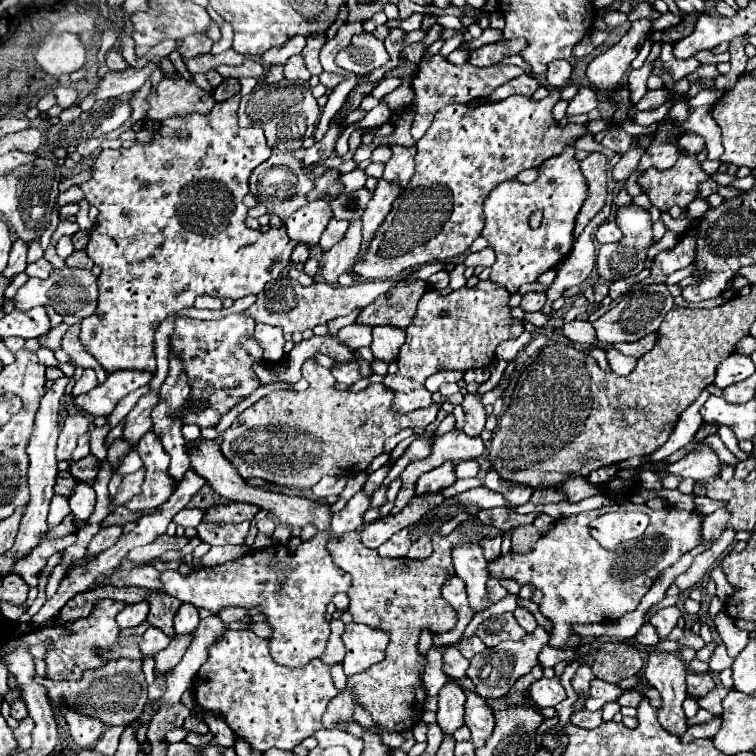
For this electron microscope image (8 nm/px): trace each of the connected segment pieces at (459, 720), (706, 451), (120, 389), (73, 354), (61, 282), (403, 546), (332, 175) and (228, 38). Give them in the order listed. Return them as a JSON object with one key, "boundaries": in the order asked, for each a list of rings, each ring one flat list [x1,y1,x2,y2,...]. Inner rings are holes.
{"boundaries":[[[445,683,439,691,437,703,437,723,447,737,451,737,459,727,463,727,463,707,465,693,455,683]],[[699,443,683,459,665,467,667,475,673,473,683,479,691,477,693,481,703,481,703,479,715,477,715,475,719,475,719,471,721,471,721,459,707,443]],[[115,371,105,379,105,383,97,385,89,393,75,397,73,403,77,409,89,413,91,417,99,417,99,415,107,417,115,409,119,399,123,399,127,393,147,385,151,381,151,377,153,377,153,373,149,373,149,371]],[[71,325,71,327,67,329,67,333,63,335,63,351,65,351,79,367,83,367,83,369,91,367,91,369,97,373,99,381,103,381,103,379,107,377,105,369,103,369,103,367,85,351,85,347,81,345,81,341,79,341,79,325]],[[63,267,61,271,53,271,49,279,29,279,13,297,15,307,25,311,37,305,51,305,57,313,61,315,75,315,79,319,85,319,95,313,97,309,97,297,99,297,99,287,97,287,97,277,87,271,87,269,71,269]],[[401,529,397,531,391,539,387,539,383,545,379,545,379,555,383,557,405,557,407,551,411,547,411,539,409,539,409,531]],[[327,169,323,175,315,177,313,179,315,187,313,187,313,191,309,191,307,201,321,199,325,203,331,203,333,199,337,199,343,193,343,189,345,189,345,185,341,183,341,175,343,173,339,169]],[[223,23,221,25,221,39,213,45,213,55,219,55,221,51,225,51,225,49,231,49,231,43,233,43,233,29,231,29,231,25,229,23]]]}

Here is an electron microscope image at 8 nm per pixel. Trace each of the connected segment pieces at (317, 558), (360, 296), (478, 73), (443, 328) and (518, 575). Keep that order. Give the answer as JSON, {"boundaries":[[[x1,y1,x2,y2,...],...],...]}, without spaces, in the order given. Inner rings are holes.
{"boundaries":[[[357,493,353,499,347,501,347,505,339,513,333,513,331,523,329,523,329,531,319,531,313,539,303,541,295,551,289,551,285,545,275,545,275,547,267,547,267,549,259,549,259,551,249,551,243,557,239,557,235,561,227,561,223,565,217,565,217,567,195,569,187,575,181,575,177,569,161,571,163,591,181,599,183,603,191,603,195,607,209,609,215,615,219,615,221,609,225,609,225,607,251,609,251,607,259,605,263,609,263,613,267,615,267,621,273,627,271,645,269,645,273,659,281,665,287,665,287,667,301,667,301,665,309,663,311,659,321,657,321,653,325,651,327,639,331,635,329,621,325,619,327,605,331,603,333,595,337,595,341,591,349,591,349,587,351,587,351,575,333,563,333,557,327,551,327,543,331,539,343,537,347,531,361,529,363,513,369,509,369,503,371,503,371,499,365,493]],[[279,277,273,283,267,283,263,291,257,293,257,301,245,311,245,315,253,317,257,323,267,323,273,327,281,327,283,333,303,333,305,329,313,329,319,323,327,323,329,319,335,319,339,315,349,315,353,309,367,307,373,303,375,297,381,293,387,293,391,287,395,287,399,281,359,281,351,287,335,287,329,283,313,283,309,287,303,287,299,283,293,283,289,277]],[[429,47,425,49,421,61,419,61,419,71,411,81,411,87,415,91,415,119,411,125,411,135,415,141,419,141,425,131,429,129,429,123,433,121,433,115,449,105,449,103,471,103,473,99,479,97,487,97,491,95,501,83,507,83,519,75,523,75,525,71,517,65,491,65,491,67,473,67,471,63,463,63,463,65,453,65,449,63,443,55,429,55]],[[479,281,475,287,461,287,459,291,453,291,449,295,437,295,437,293,425,293,419,301,417,315,413,317,413,323,405,329,407,339,399,351,397,365,399,371,395,375,385,375,383,385,393,391,393,411,395,413,411,413,415,409,425,409,433,405,431,393,425,389,425,379,439,371,469,371,477,367,487,367,491,359,495,359,495,349,499,343,519,337,525,327,523,319,515,319,511,315,509,307,509,291,493,281]],[[633,503,613,504,597,511,563,517,555,521,553,529,535,543,531,553,509,553,491,561,489,575,497,579,511,577,521,585,531,583,543,591,541,613,553,623,549,645,561,649,575,635,575,623,607,623,623,617,627,611,635,611,641,603,641,597,651,589,655,577,701,543,703,519,705,515,699,511,683,511,671,505,653,511,647,505],[630,509,649,515,651,523,647,531,613,551,601,549,601,545,589,533,589,523,603,513]]]}

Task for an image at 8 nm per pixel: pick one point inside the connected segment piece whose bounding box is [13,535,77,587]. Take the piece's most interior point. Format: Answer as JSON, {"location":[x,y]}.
{"location":[28,567]}

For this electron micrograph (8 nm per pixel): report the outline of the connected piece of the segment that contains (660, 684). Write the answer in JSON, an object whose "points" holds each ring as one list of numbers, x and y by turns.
{"points":[[649,653,645,665,645,679,661,693,661,707,657,709,659,725,671,735,683,735,687,731,687,717,683,713,685,675,687,667,677,653]]}

